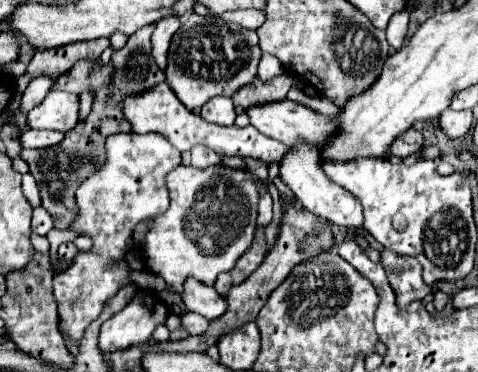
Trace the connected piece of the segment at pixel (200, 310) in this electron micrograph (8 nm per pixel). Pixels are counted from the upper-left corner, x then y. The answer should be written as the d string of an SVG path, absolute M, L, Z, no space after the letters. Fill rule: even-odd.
M194 276L186 278L184 292L180 296L190 312L196 312L208 320L214 320L226 312L226 300L212 286L194 280Z

